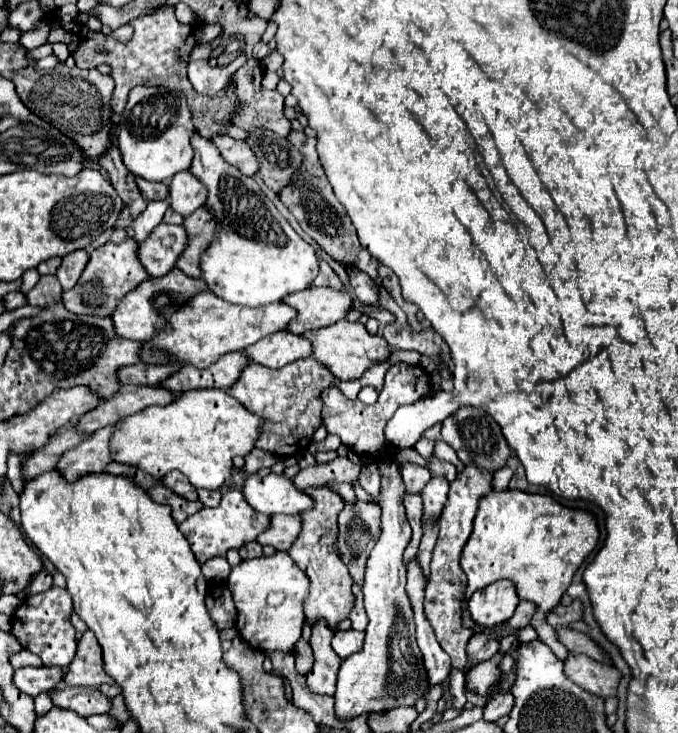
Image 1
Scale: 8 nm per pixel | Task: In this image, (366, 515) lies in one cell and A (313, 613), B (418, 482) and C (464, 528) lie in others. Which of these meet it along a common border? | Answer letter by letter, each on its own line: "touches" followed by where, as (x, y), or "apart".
A: touches (343, 561)
B: apart
C: apart

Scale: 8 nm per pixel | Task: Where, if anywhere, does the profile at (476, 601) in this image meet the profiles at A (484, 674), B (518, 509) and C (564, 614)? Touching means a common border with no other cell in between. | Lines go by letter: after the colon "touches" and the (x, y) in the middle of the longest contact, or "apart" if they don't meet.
A: apart
B: touches (497, 581)
C: apart

